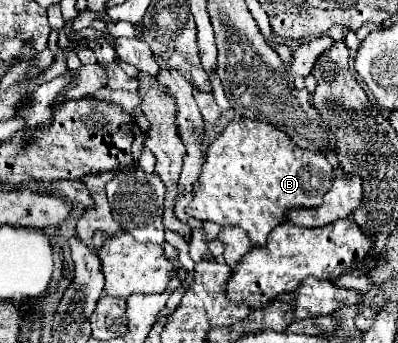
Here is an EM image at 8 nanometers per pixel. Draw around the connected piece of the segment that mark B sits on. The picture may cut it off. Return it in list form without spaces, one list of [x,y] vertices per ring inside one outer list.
[[[246,117],[242,121],[230,121],[228,127],[208,147],[202,173],[194,183],[194,199],[186,207],[186,213],[200,221],[214,221],[218,225],[242,227],[248,233],[252,245],[264,245],[268,233],[278,223],[282,223],[288,207],[322,205],[324,193],[332,187],[330,171],[332,165],[324,155],[316,155],[308,149],[298,147],[286,133],[282,133],[274,125]]]

